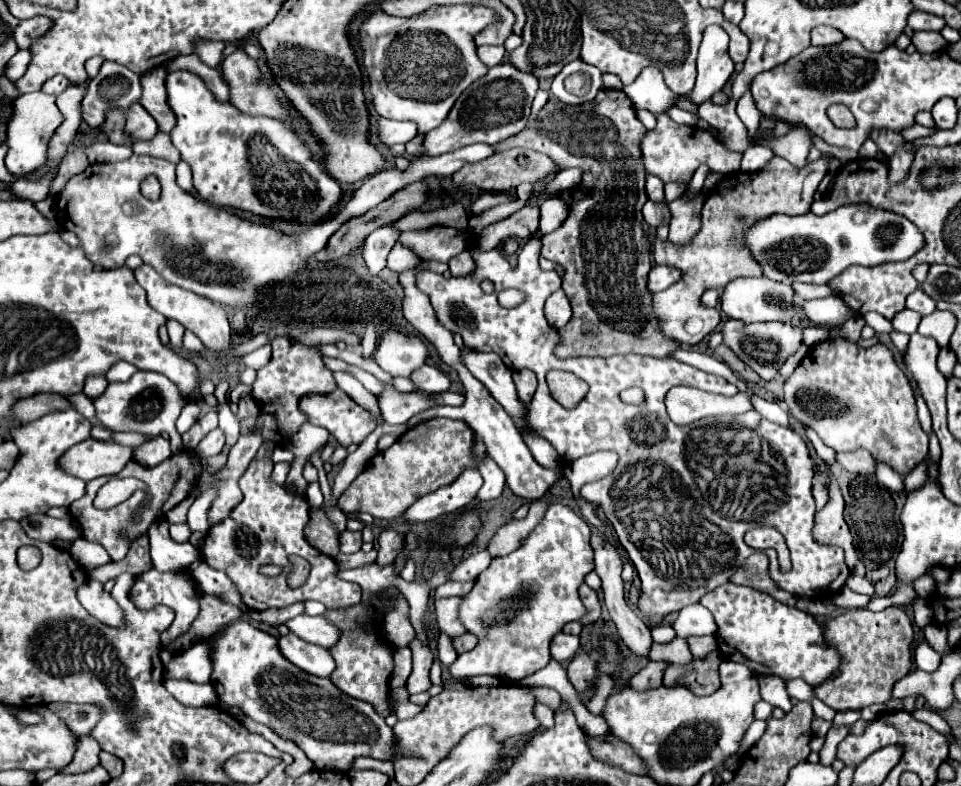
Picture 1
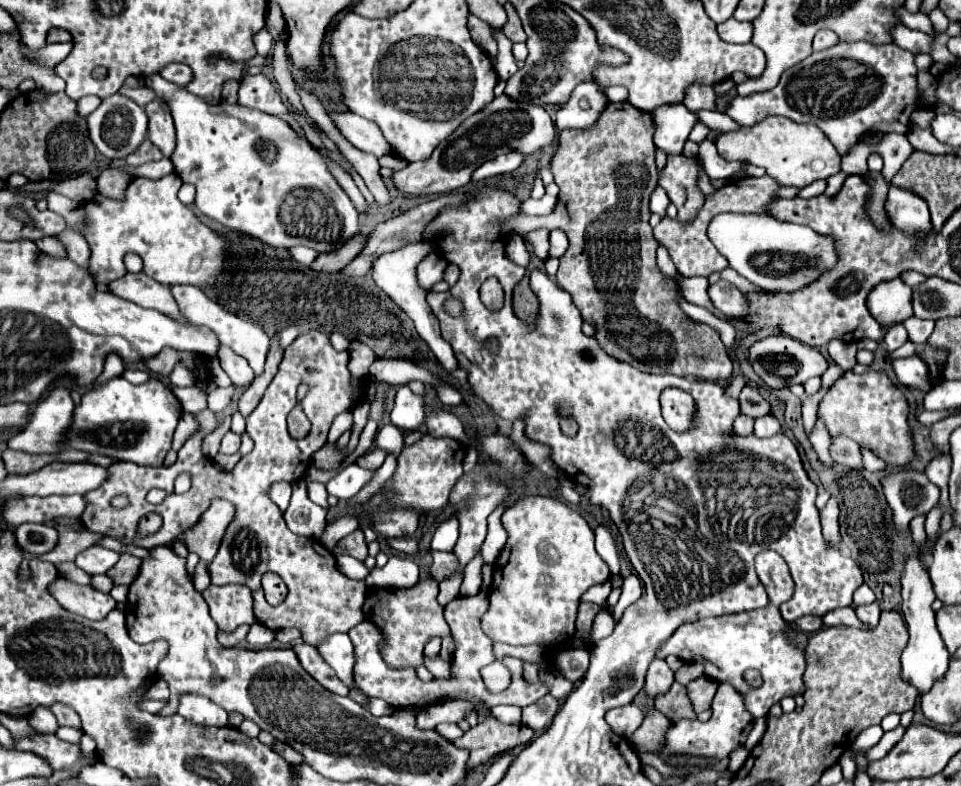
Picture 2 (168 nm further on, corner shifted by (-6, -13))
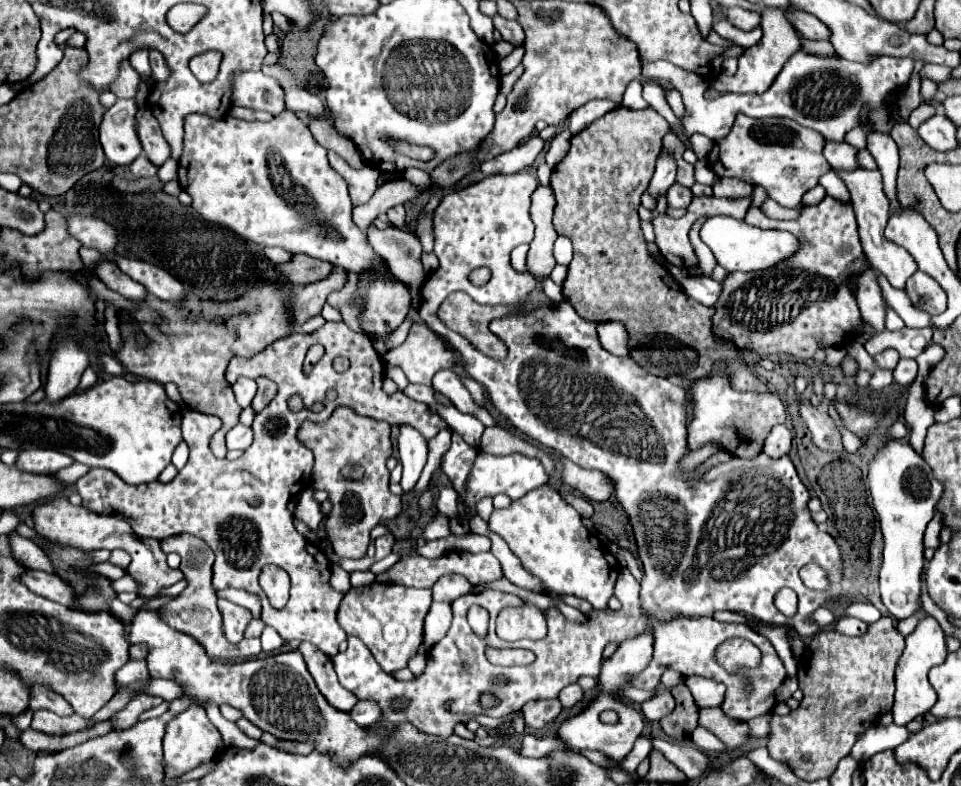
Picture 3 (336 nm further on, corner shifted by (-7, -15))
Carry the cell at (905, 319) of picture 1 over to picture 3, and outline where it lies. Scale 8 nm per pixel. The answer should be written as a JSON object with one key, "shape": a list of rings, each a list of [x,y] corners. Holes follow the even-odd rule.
{"shape":[[[878,367],[876,373],[872,375],[868,387],[870,387],[872,391],[880,391],[880,389],[888,387],[890,383],[892,383],[892,371],[890,371],[890,369],[882,369],[882,367]]]}

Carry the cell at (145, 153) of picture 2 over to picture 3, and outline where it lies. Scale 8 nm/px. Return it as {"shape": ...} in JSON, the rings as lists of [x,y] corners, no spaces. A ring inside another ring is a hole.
{"shape":[[[142,153],[142,155],[130,165],[130,171],[132,171],[134,177],[154,177],[156,171],[158,171],[158,167],[154,167],[152,161]]]}

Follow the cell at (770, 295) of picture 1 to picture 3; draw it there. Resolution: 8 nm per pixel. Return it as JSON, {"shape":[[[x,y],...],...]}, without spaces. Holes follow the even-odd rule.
{"shape":[[[670,267],[670,273],[682,285],[684,293],[688,297],[696,299],[698,303],[702,303],[706,307],[714,307],[716,299],[720,299],[722,285],[718,281],[704,277],[704,275],[692,275],[692,273],[688,273],[686,269],[680,269],[680,267]]]}

